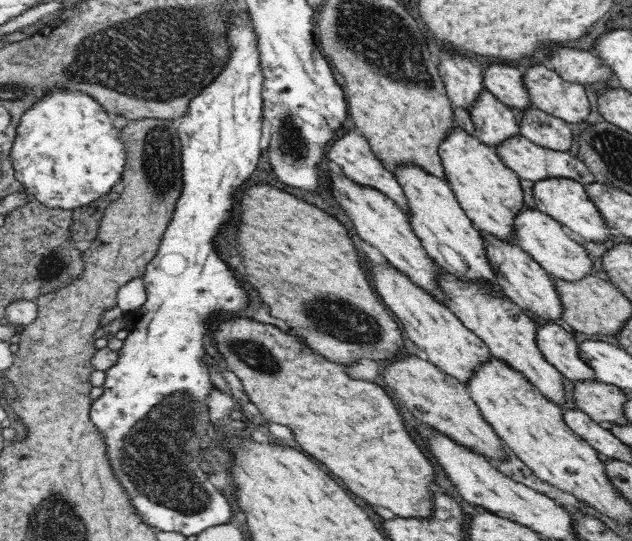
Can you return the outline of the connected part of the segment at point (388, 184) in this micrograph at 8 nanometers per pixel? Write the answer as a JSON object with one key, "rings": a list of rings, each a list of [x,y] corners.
{"rings":[[[353,129],[343,131],[343,134],[335,137],[335,140],[331,142],[331,146],[327,148],[326,159],[337,163],[343,174],[353,179],[355,183],[379,189],[382,194],[391,198],[403,212],[409,212],[409,209],[407,209],[407,197],[405,197],[405,192],[400,187],[397,178],[383,167],[382,162],[375,156],[366,138],[359,136]]]}

